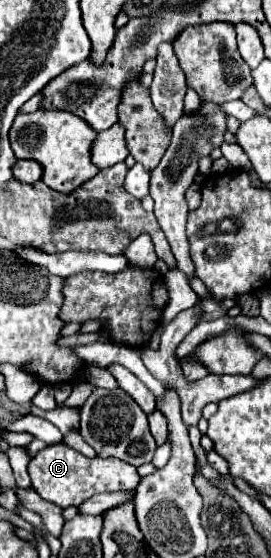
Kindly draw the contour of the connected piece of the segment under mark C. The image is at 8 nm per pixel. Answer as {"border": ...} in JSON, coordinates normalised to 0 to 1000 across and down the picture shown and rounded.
{"border":[[[232,792],[173,799],[107,828],[107,853],[129,878],[181,900],[210,903],[218,910],[292,907],[321,892],[365,882],[432,882],[432,878],[498,878],[513,867],[513,849],[498,835],[432,824],[432,821],[321,821],[284,806],[240,799]]]}

